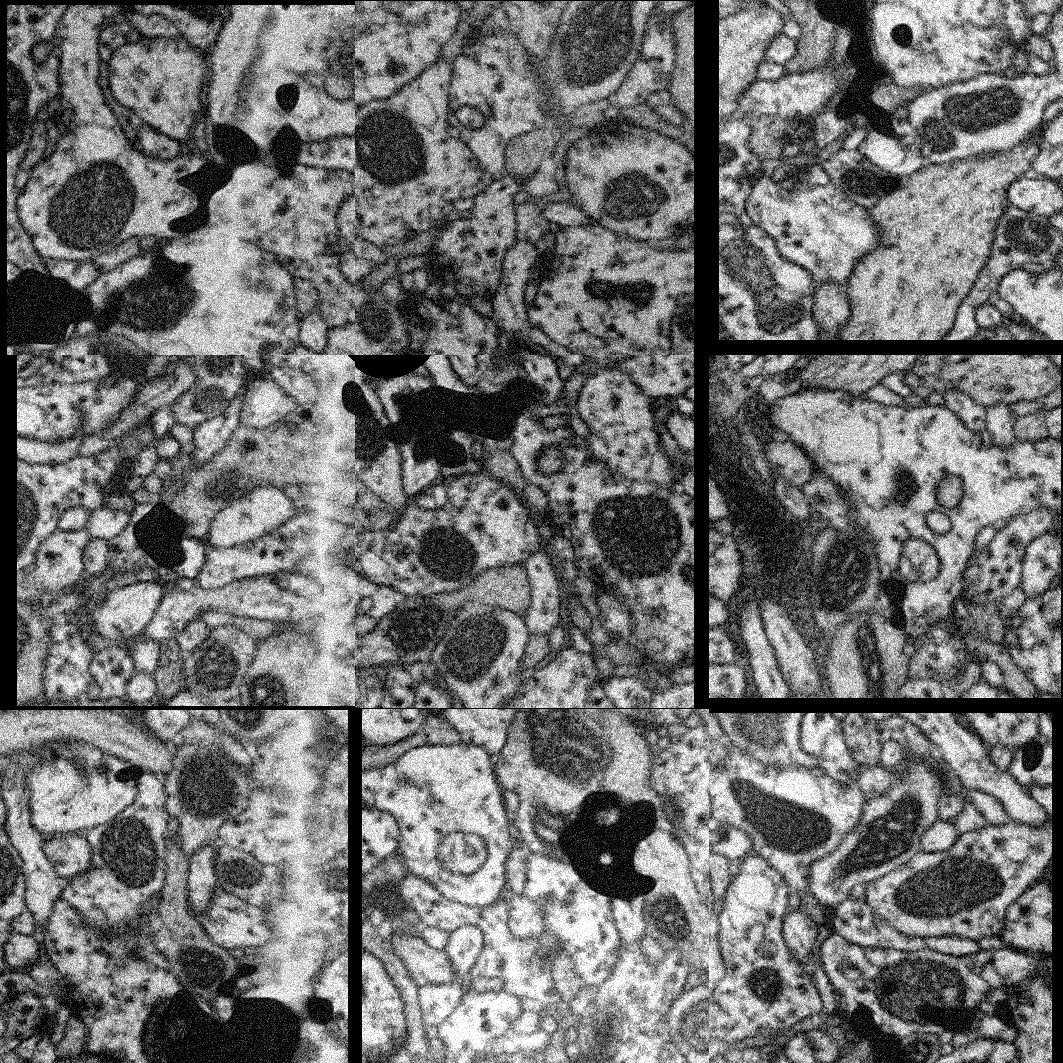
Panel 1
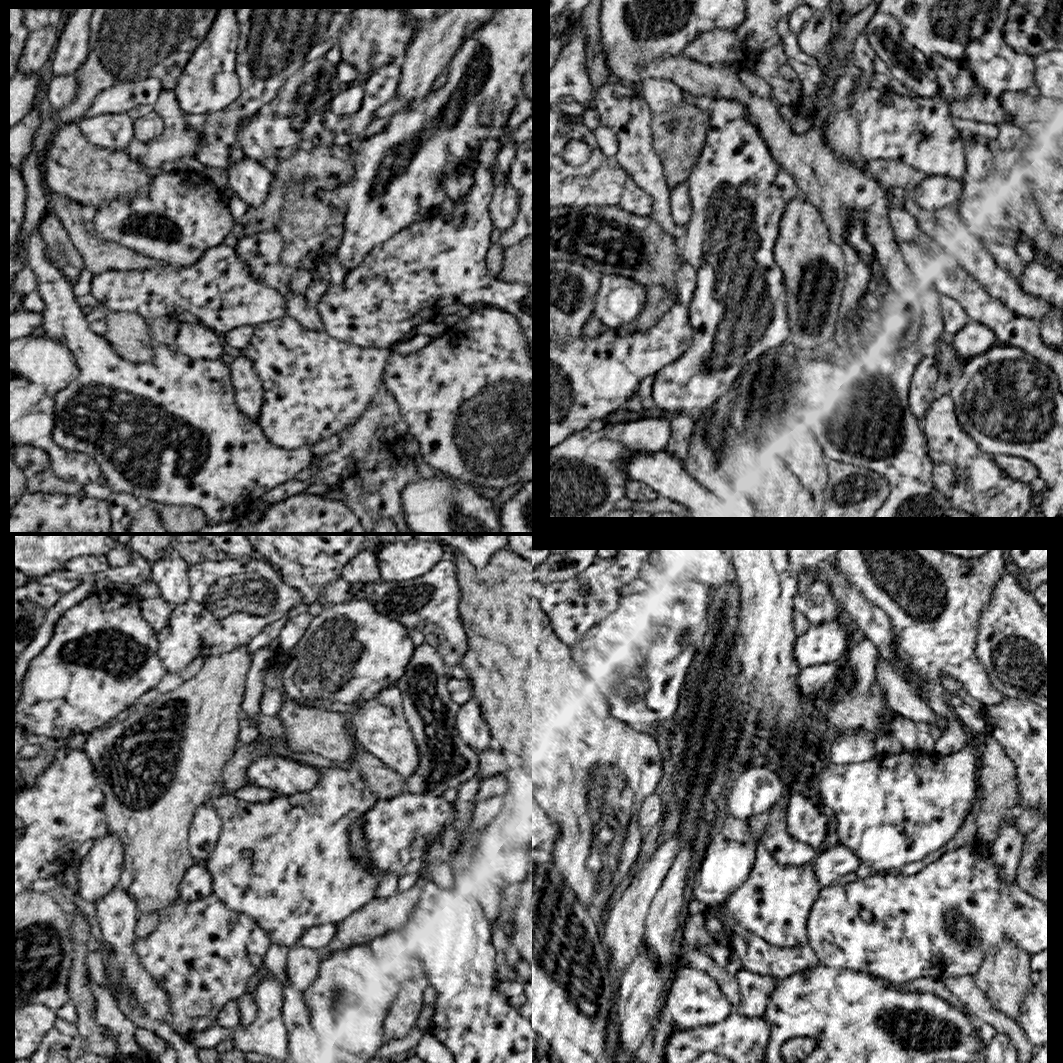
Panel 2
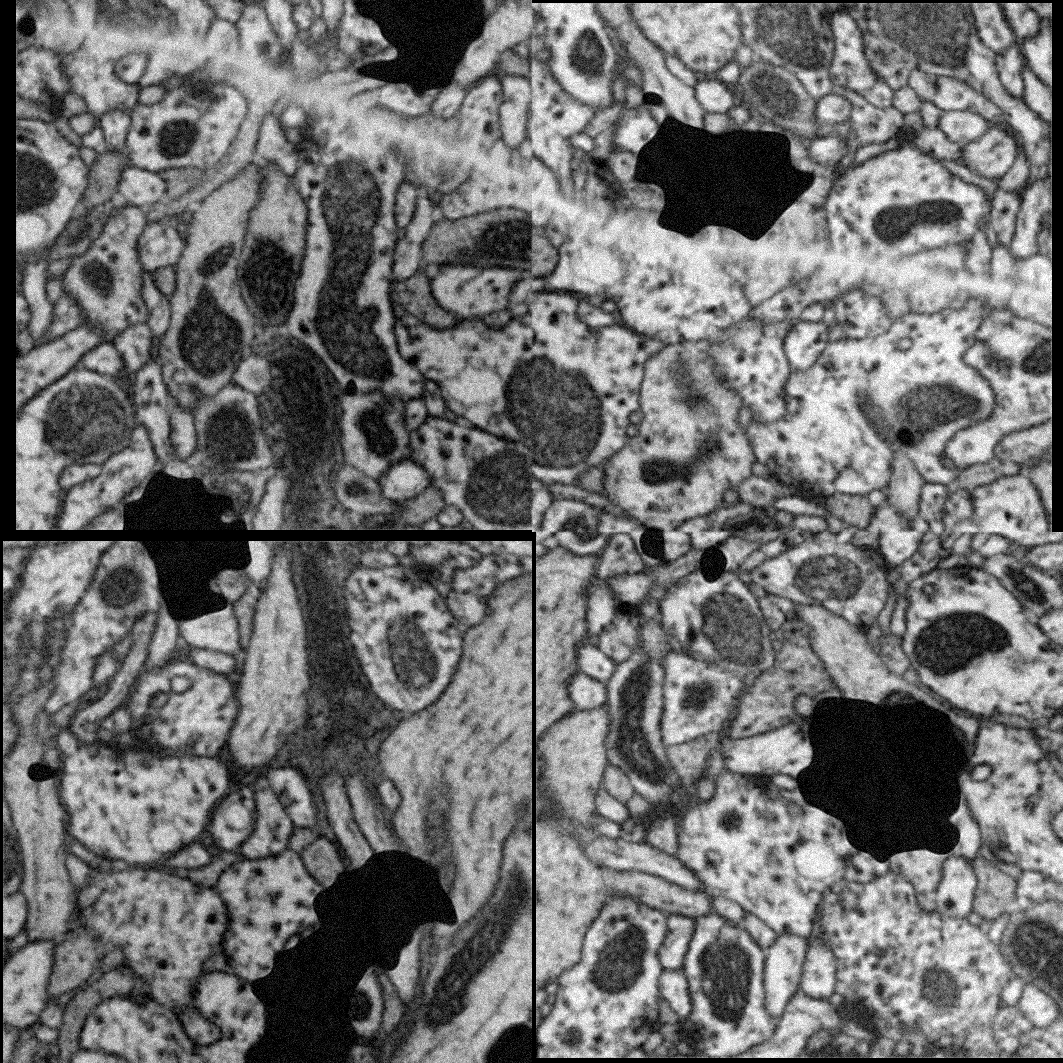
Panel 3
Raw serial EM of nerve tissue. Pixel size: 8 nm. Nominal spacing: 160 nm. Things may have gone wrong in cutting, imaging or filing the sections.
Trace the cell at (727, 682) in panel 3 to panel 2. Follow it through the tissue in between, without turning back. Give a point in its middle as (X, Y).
(381, 725)

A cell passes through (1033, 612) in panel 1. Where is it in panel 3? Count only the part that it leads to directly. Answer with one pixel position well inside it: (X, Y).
(723, 966)

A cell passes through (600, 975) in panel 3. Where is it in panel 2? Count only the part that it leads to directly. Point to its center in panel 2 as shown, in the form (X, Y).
(480, 1027)

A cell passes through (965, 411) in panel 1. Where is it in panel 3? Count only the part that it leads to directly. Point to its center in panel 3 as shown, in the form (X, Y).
(587, 694)

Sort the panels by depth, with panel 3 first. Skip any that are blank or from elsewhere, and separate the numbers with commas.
3, 2, 1

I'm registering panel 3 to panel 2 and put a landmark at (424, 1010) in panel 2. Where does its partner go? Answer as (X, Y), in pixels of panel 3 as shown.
(652, 1006)

